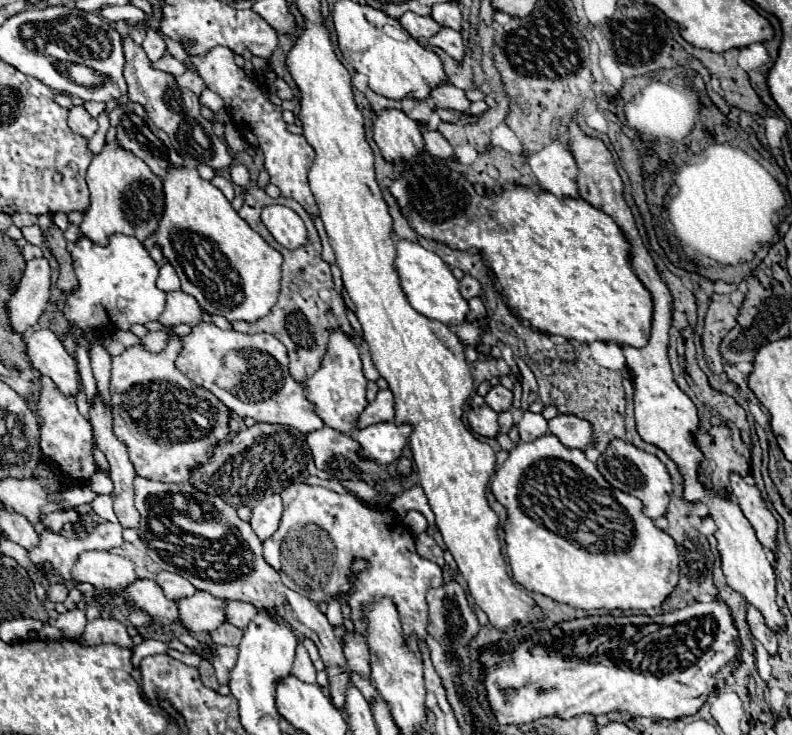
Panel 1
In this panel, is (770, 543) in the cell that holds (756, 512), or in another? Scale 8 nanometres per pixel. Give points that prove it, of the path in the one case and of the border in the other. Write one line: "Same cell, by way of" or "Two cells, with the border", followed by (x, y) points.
Same cell, by way of (761, 528)

